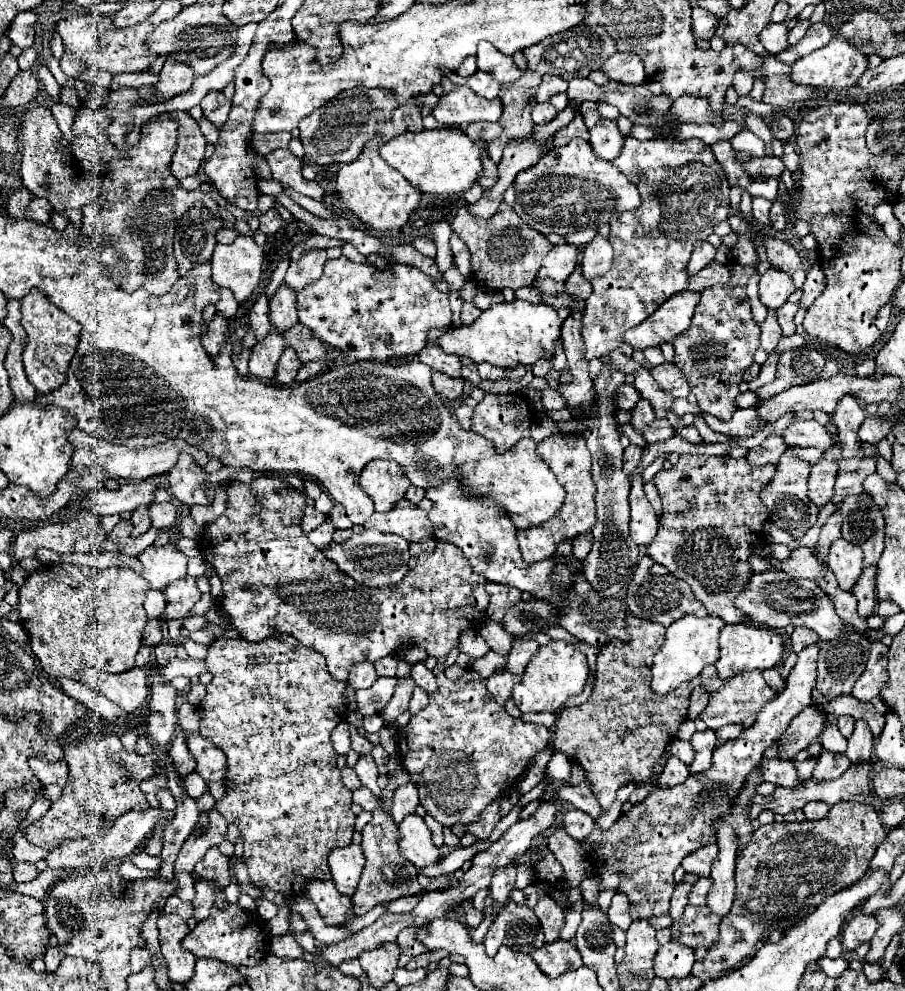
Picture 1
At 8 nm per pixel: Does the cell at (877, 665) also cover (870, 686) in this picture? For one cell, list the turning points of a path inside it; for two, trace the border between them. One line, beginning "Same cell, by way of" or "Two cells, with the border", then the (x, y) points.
Same cell, by way of (877, 677)

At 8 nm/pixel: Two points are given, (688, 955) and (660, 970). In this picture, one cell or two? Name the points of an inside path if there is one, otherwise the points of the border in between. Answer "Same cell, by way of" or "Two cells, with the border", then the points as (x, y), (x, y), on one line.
Same cell, by way of (666, 970)

